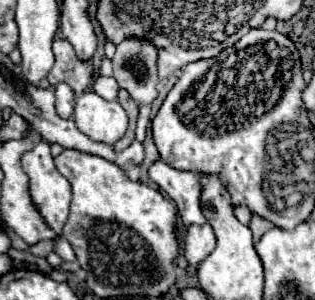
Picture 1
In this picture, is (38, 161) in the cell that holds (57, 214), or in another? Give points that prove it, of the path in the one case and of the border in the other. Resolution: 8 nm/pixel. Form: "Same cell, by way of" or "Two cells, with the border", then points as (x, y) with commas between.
Same cell, by way of (46, 187)

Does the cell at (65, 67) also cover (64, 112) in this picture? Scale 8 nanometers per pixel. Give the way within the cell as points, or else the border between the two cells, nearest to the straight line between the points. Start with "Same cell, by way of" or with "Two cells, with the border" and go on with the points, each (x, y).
Two cells, with the border (53, 88), (57, 84), (67, 83), (69, 84), (69, 86), (71, 86), (72, 91), (74, 91), (74, 93), (76, 94), (76, 97)

